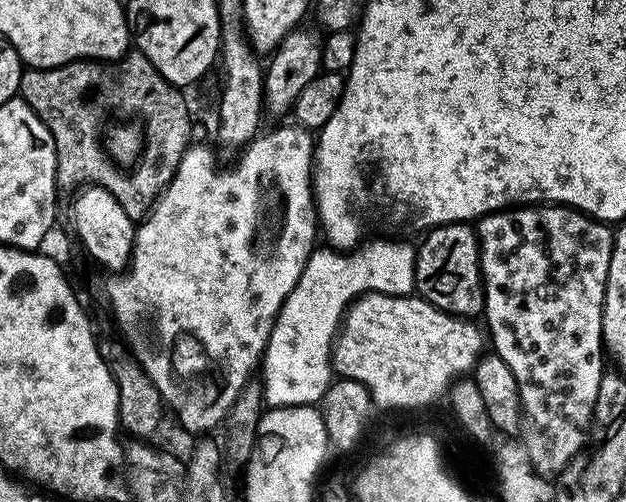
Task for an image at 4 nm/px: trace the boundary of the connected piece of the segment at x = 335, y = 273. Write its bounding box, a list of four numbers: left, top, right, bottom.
[260,239,416,408]

